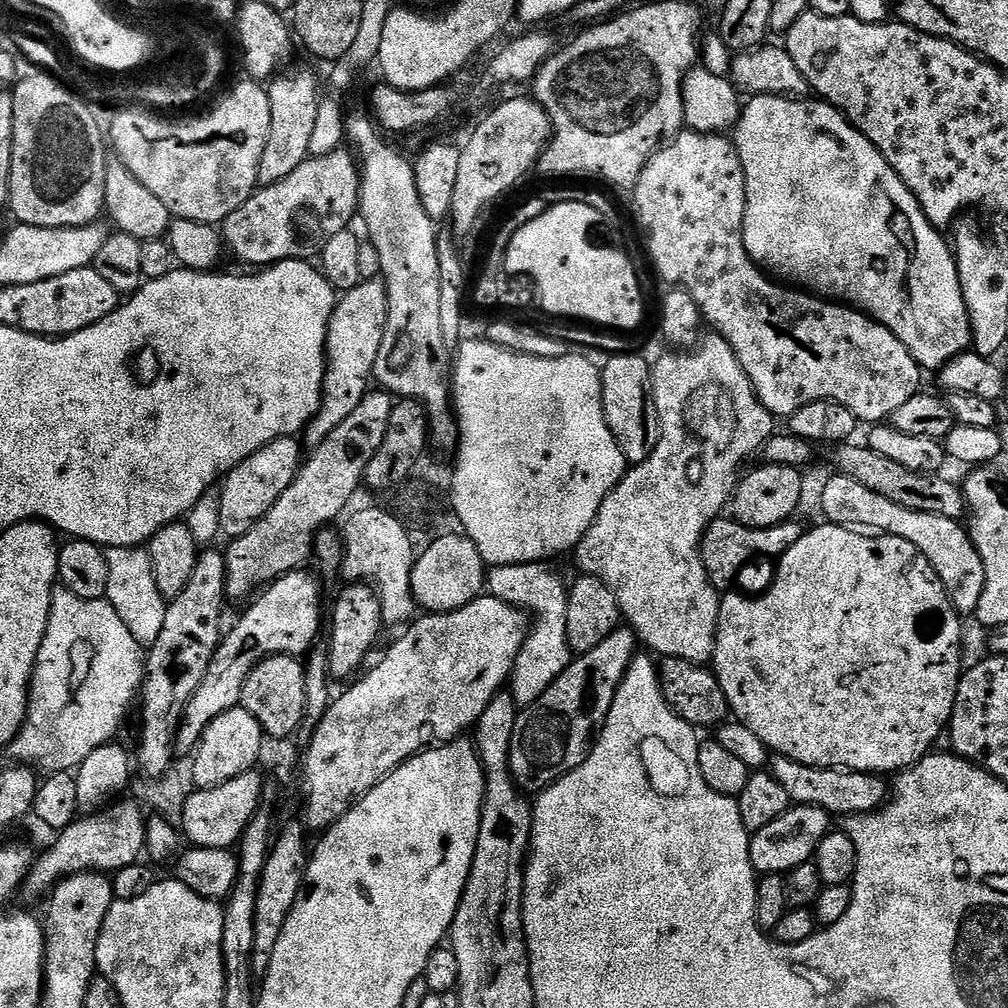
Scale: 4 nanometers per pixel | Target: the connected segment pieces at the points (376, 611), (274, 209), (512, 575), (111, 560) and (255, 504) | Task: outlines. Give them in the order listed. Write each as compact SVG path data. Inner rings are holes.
M352 582L344 587L348 588L341 590L340 597L332 608L332 638L330 646L327 645L326 648L328 674L333 681L348 679L351 681L353 679L351 676L365 667L364 659L371 654L372 647L380 636L380 628L385 627L380 599L372 585Z
M341 150L325 156L313 156L294 174L277 184L257 187L256 192L222 225L229 253L244 264L271 266L281 260L311 261L319 257L322 246L334 234L349 231L348 224L358 216L360 207L360 168L351 151Z
M547 563L538 564L515 564L514 566L498 566L497 568L489 567L486 572L486 588L493 596L497 596L502 602L512 604L516 608L527 610L533 617L534 623L531 625L528 637L524 643L524 648L518 654L516 665L510 677L510 691L515 698L517 705L521 709L530 708L550 686L566 670L566 666L572 663L574 653L568 639L566 638L566 610L568 609L568 588L566 584L560 581L560 576L554 569L548 568Z
M114 547L107 549L106 554L107 565L110 569L106 598L109 604L114 606L114 610L118 611L119 618L129 627L130 634L133 634L141 647L149 648L158 640L158 636L162 632L167 603L161 591L158 590L157 582L154 579L153 564L150 562L147 549L143 547Z
M283 436L270 442L262 450L250 454L246 462L242 462L223 477L218 489L221 498L220 531L225 537L228 535L228 538L235 538L246 534L246 530L254 527L270 510L270 506L274 506L274 502L278 502L282 494L286 494L300 472L300 448L302 449L302 444L297 437Z

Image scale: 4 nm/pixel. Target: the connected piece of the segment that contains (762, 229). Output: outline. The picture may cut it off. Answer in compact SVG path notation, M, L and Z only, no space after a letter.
M753 96L743 105L740 120L734 129L734 143L740 161L744 167L744 177L746 178L746 218L744 219L744 245L750 254L750 258L755 264L760 265L761 269L767 270L773 277L779 278L781 281L787 282L792 286L799 286L801 289L807 290L809 293L815 294L821 298L827 298L833 302L847 302L851 307L861 311L866 316L871 316L873 320L878 321L882 326L886 326L886 330L890 330L894 334L894 338L898 338L898 342L902 342L902 346L906 346L906 350L910 350L910 354L915 358L921 369L939 370L943 368L946 362L950 362L955 356L960 356L963 352L972 348L972 327L970 326L970 314L966 310L966 302L962 298L962 286L960 285L960 275L956 269L956 257L953 249L943 240L941 229L935 228L933 224L926 218L926 214L922 210L922 206L914 198L914 194L910 194L910 190L902 182L902 178L898 178L898 174L890 166L890 162L886 162L886 158L882 158L882 154L876 149L866 137L855 128L844 116L843 112L837 110L832 104L827 103L819 98L793 98L790 96Z

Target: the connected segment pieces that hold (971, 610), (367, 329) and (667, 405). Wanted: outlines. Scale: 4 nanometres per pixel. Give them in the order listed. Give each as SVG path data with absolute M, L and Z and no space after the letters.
M832 474L832 477L825 482L824 489L820 492L820 508L824 511L823 519L827 523L838 524L841 528L871 530L876 534L906 538L906 542L913 544L926 558L926 562L934 566L946 594L952 600L952 608L968 618L975 617L978 598L982 598L982 586L986 586L986 570L982 566L982 558L974 546L969 529L961 521L942 518L938 514L922 514L918 510L906 510L906 506L898 506L898 502L890 502L890 498L874 494L874 490L866 490L862 482L854 482L854 478L846 478L839 474Z
M383 279L361 280L354 290L343 293L332 311L326 334L326 367L324 369L324 397L318 414L302 433L302 440L309 449L316 449L350 414L354 414L358 402L367 396L374 384L378 362L378 350L382 350L382 338L386 334L388 295Z
M719 334L711 335L703 337L703 340L705 339L704 345L702 345L702 340L699 346L693 347L691 350L669 351L669 356L664 356L660 361L655 361L652 364L652 389L654 390L654 402L658 406L658 418L660 419L658 446L654 450L654 454L650 454L650 458L646 458L646 462L631 465L625 471L624 477L618 482L618 486L602 502L602 506L596 515L596 521L592 523L588 533L580 539L579 544L574 549L576 564L580 567L579 571L586 576L600 576L602 582L606 582L606 586L610 586L610 590L614 590L614 598L618 598L618 606L627 627L635 632L637 641L642 642L643 647L645 644L646 647L653 648L658 654L657 657L660 658L665 656L682 658L686 662L694 662L701 666L707 665L716 655L716 627L718 626L718 614L720 613L722 599L721 593L713 586L706 574L702 555L704 535L712 525L713 520L723 513L720 511L723 508L725 511L731 505L736 486L740 483L742 473L745 471L744 463L755 452L757 455L777 431L777 421L772 413L766 410L766 406L762 406L762 402L758 398L746 370L742 370L730 342L726 342L726 338L722 338Z

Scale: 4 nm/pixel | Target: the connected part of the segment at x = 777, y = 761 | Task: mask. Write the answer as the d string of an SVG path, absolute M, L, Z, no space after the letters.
M773 755L770 771L790 794L793 805L814 806L826 810L833 817L861 816L884 807L890 796L890 784L883 775L874 772L850 772L843 768L815 768L794 762L785 756Z

